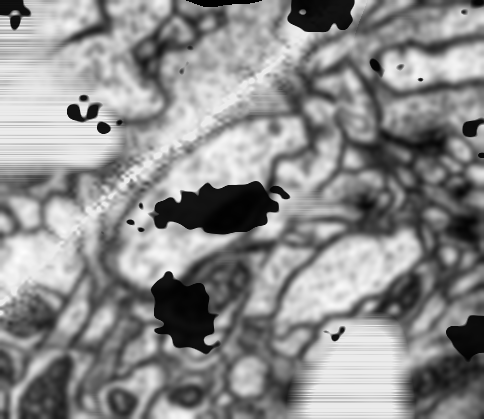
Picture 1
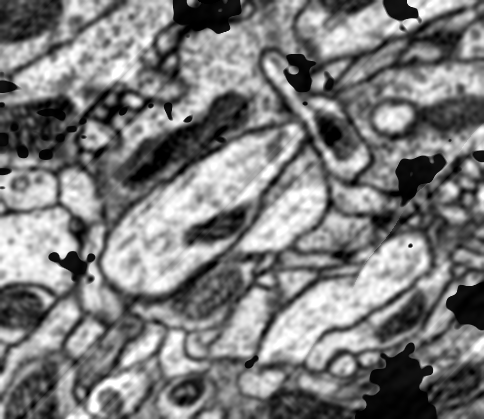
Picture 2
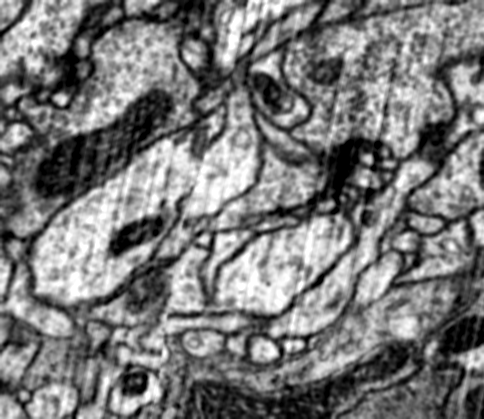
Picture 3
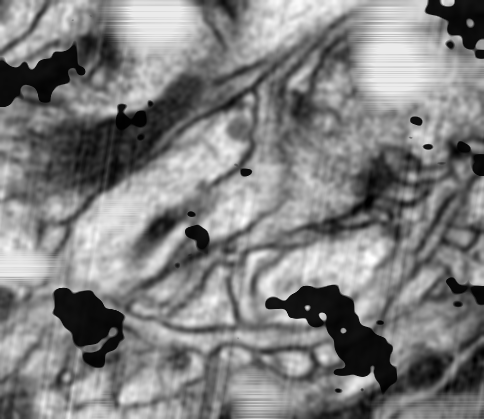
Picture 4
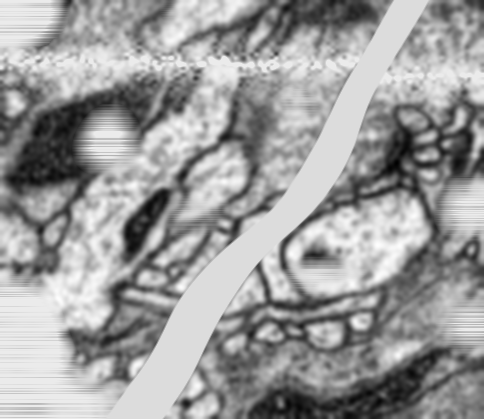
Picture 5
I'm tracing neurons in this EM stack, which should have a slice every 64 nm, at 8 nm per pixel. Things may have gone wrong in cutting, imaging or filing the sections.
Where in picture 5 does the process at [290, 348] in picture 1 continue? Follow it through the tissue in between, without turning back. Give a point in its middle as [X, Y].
[269, 332]

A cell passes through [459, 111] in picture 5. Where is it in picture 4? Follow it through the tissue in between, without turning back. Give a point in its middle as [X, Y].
[434, 174]

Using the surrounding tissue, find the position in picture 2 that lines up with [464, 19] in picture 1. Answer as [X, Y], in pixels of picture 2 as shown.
[455, 72]

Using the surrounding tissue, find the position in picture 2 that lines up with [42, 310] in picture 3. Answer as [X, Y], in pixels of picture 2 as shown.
[106, 307]

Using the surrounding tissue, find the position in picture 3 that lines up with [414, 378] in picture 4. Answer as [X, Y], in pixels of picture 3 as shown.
[379, 365]

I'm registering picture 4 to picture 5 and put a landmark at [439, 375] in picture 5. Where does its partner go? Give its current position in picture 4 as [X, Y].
[391, 410]

